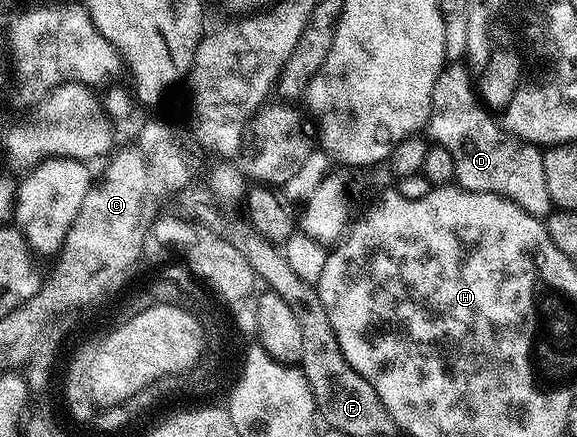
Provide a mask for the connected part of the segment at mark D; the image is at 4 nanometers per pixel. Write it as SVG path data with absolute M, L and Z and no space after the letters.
M458 62L447 65L439 74L434 84L434 91L431 93L431 114L426 127L429 137L452 155L455 168L454 180L460 189L488 191L491 194L502 195L536 218L547 219L553 209L553 204L550 200L550 192L547 191L546 172L542 165L544 156L541 149L513 137L499 124L497 119L495 121L480 102L472 88L470 78L472 79L472 76L467 67Z

